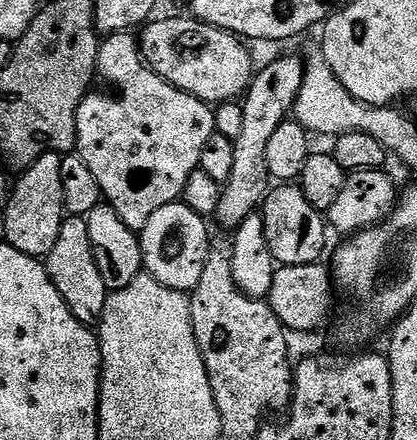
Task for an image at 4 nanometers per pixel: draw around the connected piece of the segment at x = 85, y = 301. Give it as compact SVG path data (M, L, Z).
M68 215L62 229L58 229L58 241L46 257L46 266L54 289L62 293L62 301L78 317L78 321L92 325L99 320L106 309L110 294L106 281L102 281L102 272L98 270L98 261L94 261L94 245L90 245L90 229L83 215Z

